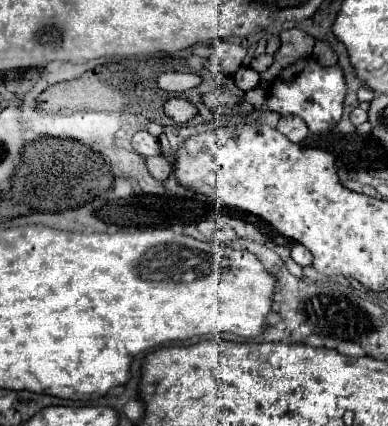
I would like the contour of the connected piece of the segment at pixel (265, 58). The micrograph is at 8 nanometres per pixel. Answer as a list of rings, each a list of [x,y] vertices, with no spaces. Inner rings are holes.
[[[262,53],[262,55],[258,55],[258,57],[254,57],[254,59],[252,59],[250,67],[252,67],[252,69],[256,69],[258,73],[262,73],[262,71],[266,71],[266,69],[272,65],[272,61],[274,61],[274,57],[272,57],[272,55]]]

